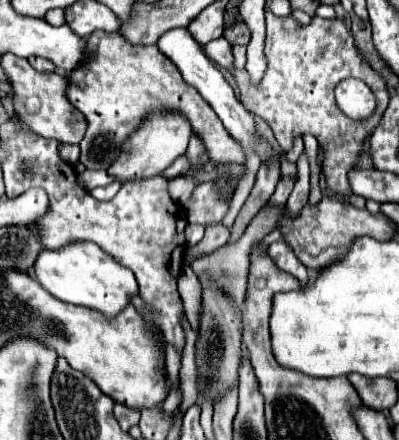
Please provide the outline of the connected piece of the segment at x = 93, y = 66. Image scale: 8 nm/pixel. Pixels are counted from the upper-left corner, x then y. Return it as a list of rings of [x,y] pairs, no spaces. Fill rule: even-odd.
[[[97,32],[87,38],[87,50],[91,50],[91,58],[87,58],[87,66],[79,66],[75,74],[69,74],[67,98],[69,102],[83,112],[87,118],[87,134],[81,140],[81,164],[85,168],[109,168],[117,158],[119,148],[129,136],[155,112],[173,112],[189,120],[191,130],[203,142],[207,158],[213,166],[239,164],[245,166],[243,148],[223,130],[217,114],[203,102],[191,86],[187,86],[177,70],[177,66],[165,58],[155,44],[131,44],[119,32],[107,34]]]

